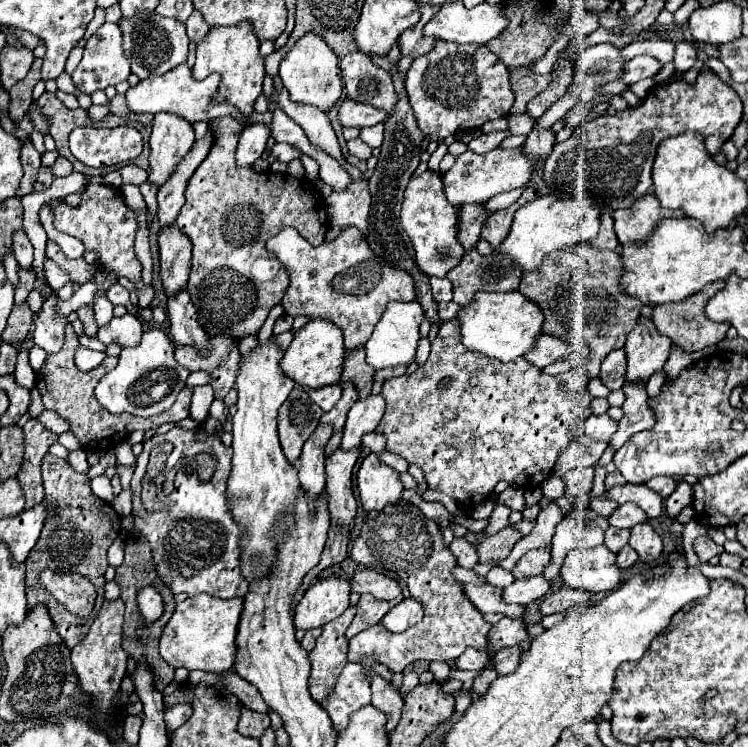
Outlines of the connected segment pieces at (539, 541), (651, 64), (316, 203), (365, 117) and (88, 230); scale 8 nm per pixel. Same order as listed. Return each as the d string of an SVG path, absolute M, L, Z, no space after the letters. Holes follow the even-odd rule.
M549 502L549 504L539 512L537 524L535 524L533 532L531 532L529 536L523 536L523 538L515 544L513 552L501 562L501 568L511 570L511 568L515 566L515 562L517 562L527 550L531 550L531 548L535 548L535 546L547 546L547 544L551 542L553 534L555 534L555 526L563 520L563 516L565 516L565 514L563 514L563 510L557 506L557 502Z
M641 54L641 56L635 56L633 60L627 62L625 66L625 74L621 76L621 80L629 82L629 84L635 84L643 78L653 78L655 74L659 74L661 70L661 62L655 60L653 56L647 56L647 54Z
M221 118L209 122L209 126L213 134L217 134L217 142L209 152L209 158L201 162L201 166L189 180L189 186L185 190L185 206L181 208L175 226L181 228L181 232L187 234L193 242L193 266L187 288L193 298L193 304L199 310L199 322L205 334L207 336L231 334L231 338L239 340L247 334L259 332L267 314L277 302L281 302L289 286L289 274L285 266L277 262L277 256L273 256L265 248L265 242L271 236L275 236L281 228L293 226L303 228L303 238L307 238L309 242L321 244L329 228L329 220L325 214L325 202L321 200L321 194L317 192L317 186L311 180L291 178L287 174L275 174L275 172L257 174L249 166L247 168L237 166L236 149L241 130L245 128L239 120Z
M343 100L339 104L339 122L343 126L355 126L355 128L365 128L365 126L375 126L379 122L385 122L387 112L377 110L369 104L357 104L353 100Z
M91 184L91 186L85 186L83 200L81 200L79 208L71 208L63 200L55 200L49 206L55 210L55 228L69 234L69 236L79 238L85 248L97 250L101 254L101 264L117 270L119 276L129 278L135 284L137 291L141 292L141 297L138 297L138 306L140 308L149 307L154 295L150 295L152 291L150 287L143 285L141 262L137 260L135 250L133 250L135 234L137 234L137 228L139 228L137 216L135 216L135 212L129 212L129 208L125 206L119 190L115 190L111 186ZM142 288L147 289L147 295L143 295Z

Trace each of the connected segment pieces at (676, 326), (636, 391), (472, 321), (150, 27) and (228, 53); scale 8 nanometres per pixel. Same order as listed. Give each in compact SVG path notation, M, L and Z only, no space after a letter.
M713 282L709 286L705 286L705 290L689 296L685 302L673 304L673 306L655 306L653 308L653 322L657 326L657 330L661 330L661 334L669 336L673 340L673 344L677 344L679 348L693 352L693 350L703 350L705 346L713 346L719 340L725 338L725 332L729 328L729 322L713 322L705 316L705 304L709 302L709 298L713 298L715 292L721 290L721 286L725 286L725 282Z
M629 382L623 386L623 392L625 392L625 406L623 406L625 416L621 418L617 432L609 442L615 450L619 450L633 434L653 428L653 414L647 406L645 382Z
M477 292L475 302L459 312L459 320L463 344L469 350L487 354L501 362L511 362L533 350L537 338L543 334L541 328L545 322L541 308L521 292Z
M137 12L133 18L121 18L119 28L123 32L125 58L129 58L131 72L139 76L139 80L151 74L165 74L187 60L189 38L185 34L185 24L175 18L163 18L155 12Z
M241 22L237 26L221 26L211 28L205 38L197 44L197 58L193 66L193 78L201 80L209 76L211 72L221 74L221 88L217 94L219 100L229 100L233 106L237 106L245 116L253 112L253 104L257 96L261 94L261 84L265 78L265 62L259 54L259 38L253 32L251 22Z

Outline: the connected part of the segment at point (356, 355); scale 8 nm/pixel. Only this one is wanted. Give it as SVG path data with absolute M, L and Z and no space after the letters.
M359 346L355 350L351 350L345 358L345 368L343 368L343 380L353 380L357 390L359 390L359 398L365 398L371 394L373 388L373 374L375 368L371 368L365 362L365 346Z

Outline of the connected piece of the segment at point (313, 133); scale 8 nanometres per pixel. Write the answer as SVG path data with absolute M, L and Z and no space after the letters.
M285 88L279 92L273 92L273 100L277 106L283 108L283 112L295 120L307 134L313 146L325 150L333 158L341 158L337 136L329 124L327 114L321 114L321 110L315 110L313 106L297 106L295 102L289 102L289 94L285 94Z

